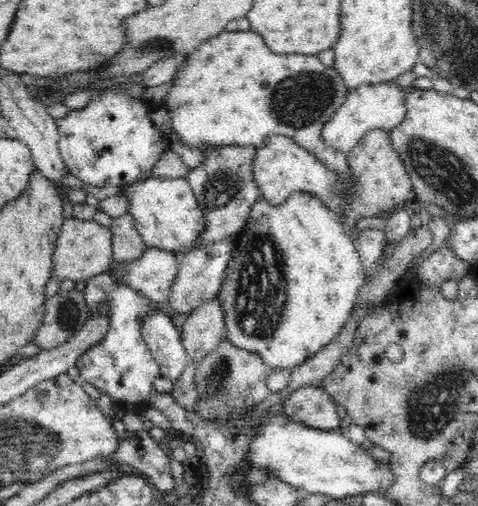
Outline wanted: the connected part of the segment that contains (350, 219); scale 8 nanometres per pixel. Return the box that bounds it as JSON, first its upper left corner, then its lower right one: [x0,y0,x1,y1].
[342,129,413,230]

